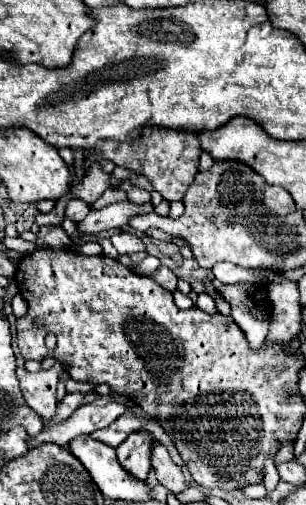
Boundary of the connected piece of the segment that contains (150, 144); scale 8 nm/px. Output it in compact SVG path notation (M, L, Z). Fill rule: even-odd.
M144 125L140 131L140 139L136 141L100 141L92 149L86 149L84 155L100 155L108 161L112 161L118 167L136 171L140 175L146 175L154 187L164 199L168 201L182 201L186 189L192 185L196 175L196 165L200 159L200 143L194 133L180 133L166 127L154 127Z

